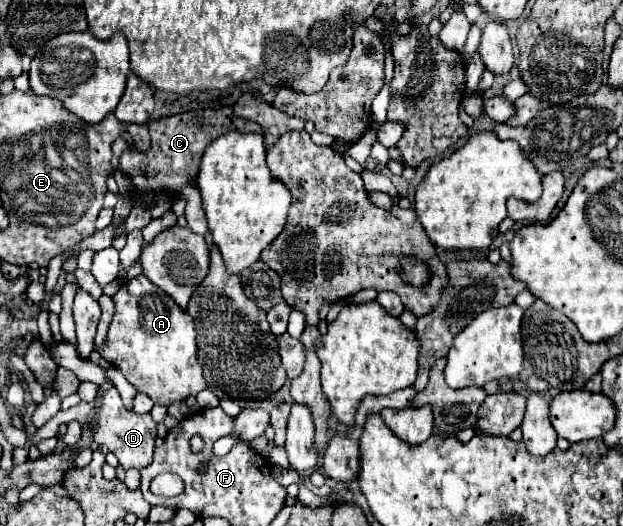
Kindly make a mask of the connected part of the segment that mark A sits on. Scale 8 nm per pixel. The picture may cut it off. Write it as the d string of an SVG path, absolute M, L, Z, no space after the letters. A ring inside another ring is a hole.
M144 274L124 282L120 290L112 296L114 300L114 318L108 330L108 340L102 350L102 356L114 364L116 368L122 370L126 380L136 386L138 392L144 392L146 396L152 398L154 404L168 406L176 400L186 400L190 394L198 394L204 390L208 384L204 380L202 366L196 360L196 330L194 330L194 320L192 316L180 308L164 290L154 286Z

